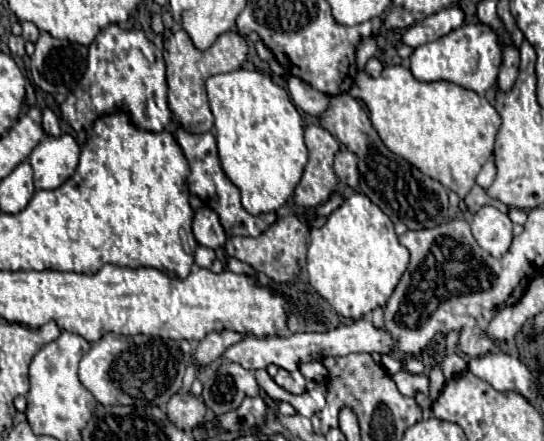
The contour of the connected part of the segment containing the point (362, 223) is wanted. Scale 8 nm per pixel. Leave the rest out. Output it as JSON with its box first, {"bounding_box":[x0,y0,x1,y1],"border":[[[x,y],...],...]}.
{"bounding_box":[309,193,409,319],"border":[[[363,193],[347,197],[321,229],[311,229],[309,283],[345,319],[361,319],[373,309],[385,307],[407,265],[409,251],[399,243],[391,219]]]}

